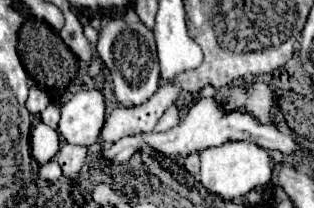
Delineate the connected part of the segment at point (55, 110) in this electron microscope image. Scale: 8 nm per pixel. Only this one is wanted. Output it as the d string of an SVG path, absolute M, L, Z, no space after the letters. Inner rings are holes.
M49 102L49 106L41 112L41 120L43 120L45 124L49 124L51 128L55 128L57 122L59 122L59 104Z

